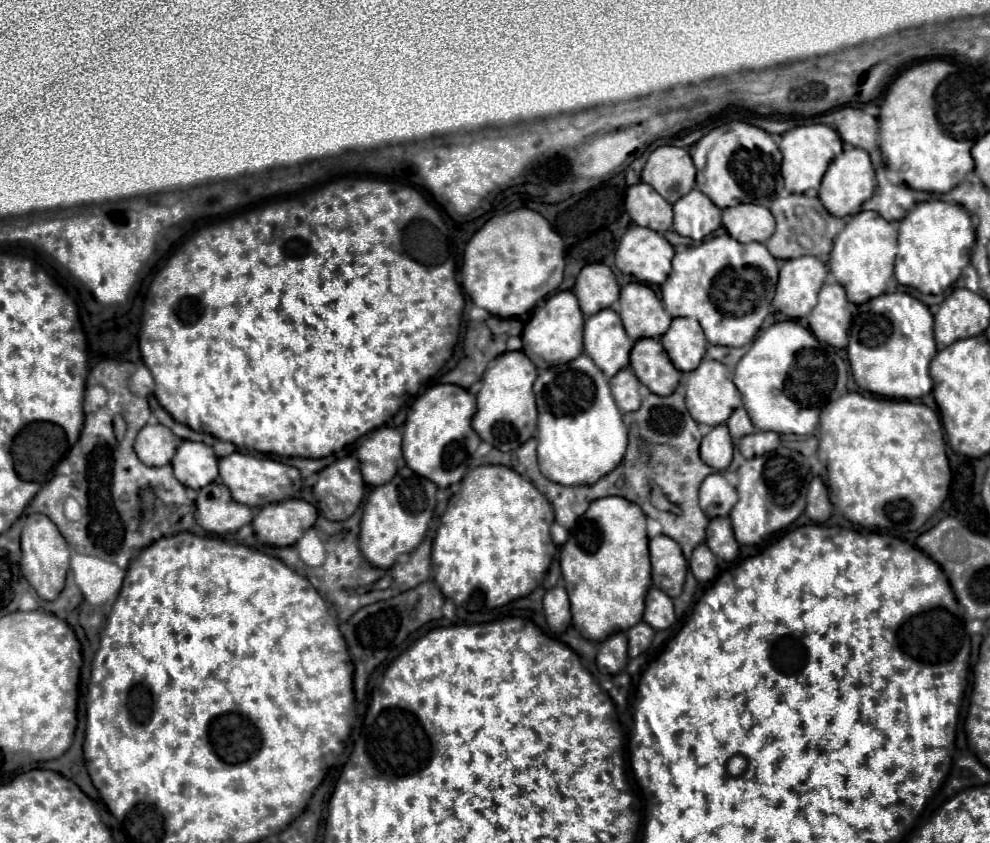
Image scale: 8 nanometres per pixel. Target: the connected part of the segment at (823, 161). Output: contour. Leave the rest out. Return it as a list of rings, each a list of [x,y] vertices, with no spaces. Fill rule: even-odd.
[[[811,124],[811,126],[797,126],[781,136],[779,150],[783,154],[781,162],[781,176],[785,182],[785,188],[795,194],[803,194],[809,188],[819,188],[823,174],[827,172],[829,162],[841,154],[843,142],[839,140],[839,134],[827,126],[827,124]]]

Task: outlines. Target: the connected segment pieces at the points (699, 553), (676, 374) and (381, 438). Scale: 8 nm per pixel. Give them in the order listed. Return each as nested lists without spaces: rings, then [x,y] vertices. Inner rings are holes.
[[[705,544],[693,550],[689,566],[699,582],[711,582],[717,576],[717,556]]]
[[[637,340],[631,350],[631,368],[635,376],[659,396],[675,392],[681,372],[671,364],[659,340]]]
[[[383,426],[383,428],[377,428],[377,430],[369,432],[367,436],[361,438],[359,448],[357,448],[357,456],[359,456],[363,480],[369,486],[387,484],[387,480],[391,480],[391,476],[395,476],[397,460],[401,458],[401,432],[393,426]]]

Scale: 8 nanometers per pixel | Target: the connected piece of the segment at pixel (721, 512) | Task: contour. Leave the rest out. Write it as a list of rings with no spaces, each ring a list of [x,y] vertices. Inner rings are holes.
[[[713,472],[707,476],[699,488],[699,506],[707,518],[729,516],[731,508],[737,504],[737,490],[725,480],[723,474]]]

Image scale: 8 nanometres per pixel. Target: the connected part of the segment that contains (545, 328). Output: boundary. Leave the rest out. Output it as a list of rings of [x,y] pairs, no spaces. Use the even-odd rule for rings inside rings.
[[[557,292],[537,308],[533,318],[523,330],[523,352],[537,368],[551,368],[555,364],[567,364],[583,352],[583,314],[573,292]]]

